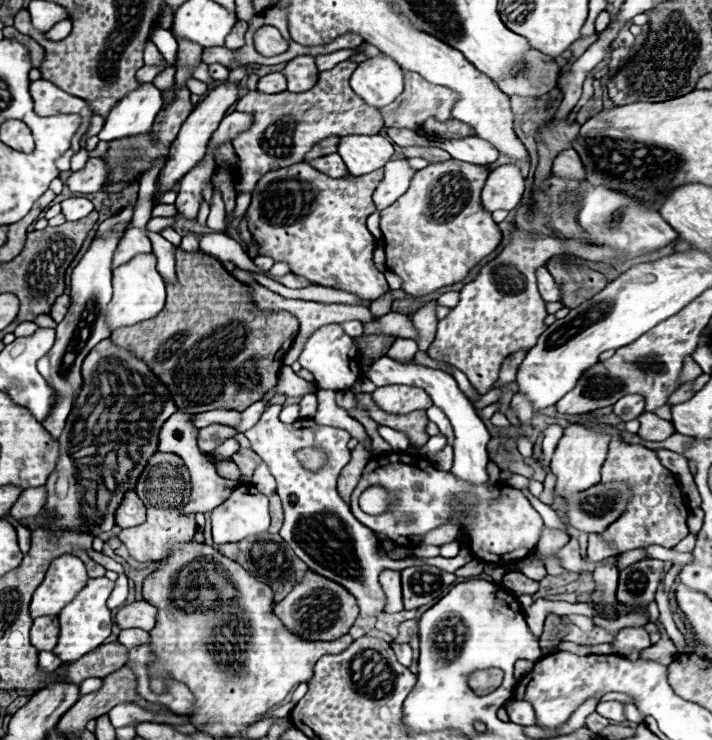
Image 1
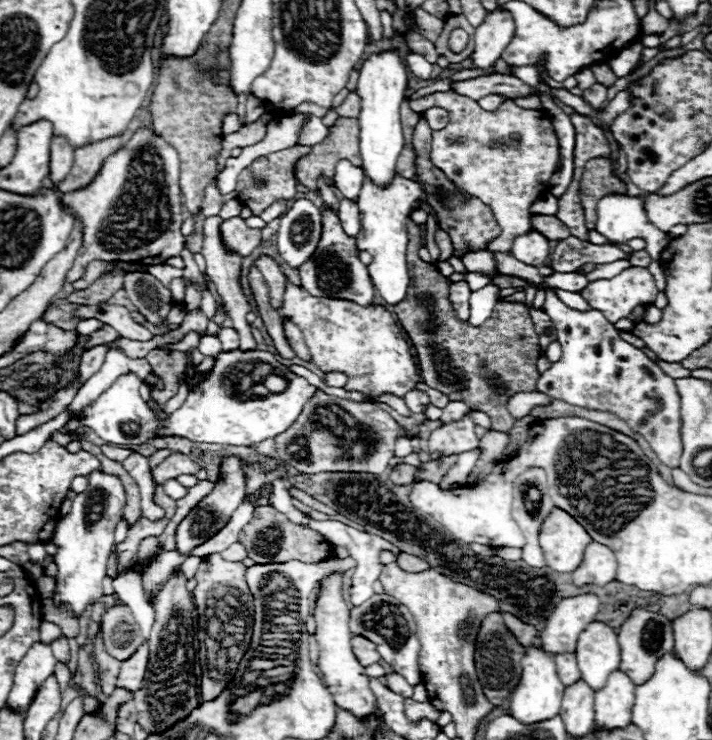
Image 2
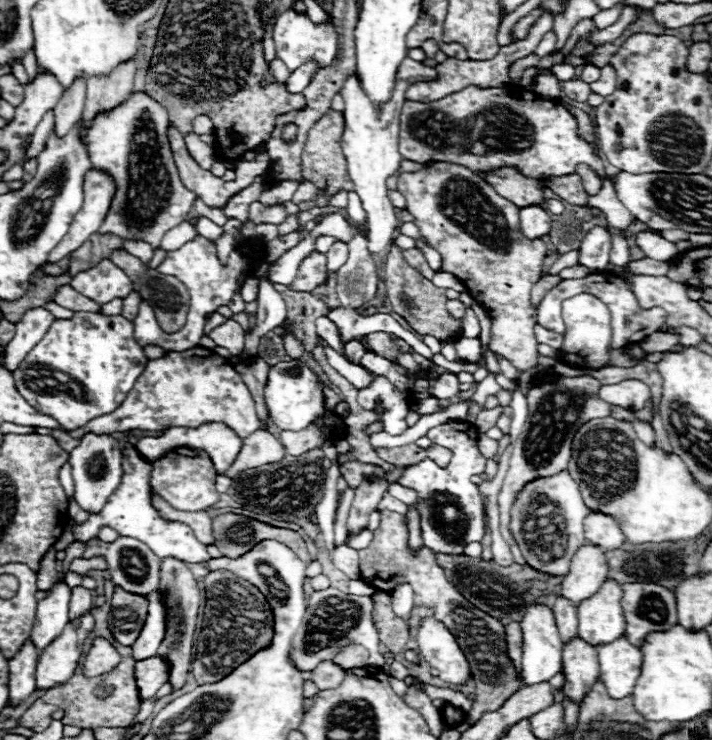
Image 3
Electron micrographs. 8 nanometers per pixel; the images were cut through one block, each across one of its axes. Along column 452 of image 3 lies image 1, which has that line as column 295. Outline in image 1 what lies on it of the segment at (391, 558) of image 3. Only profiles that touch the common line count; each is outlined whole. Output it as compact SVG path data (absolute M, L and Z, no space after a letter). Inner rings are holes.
M312 570L306 572L304 580L294 586L294 590L278 604L274 604L274 614L282 620L282 624L292 632L298 634L304 640L314 640L314 642L330 642L334 638L340 638L348 634L352 628L354 620L358 618L358 602L356 598L346 592L342 586L338 586L332 580L326 580Z

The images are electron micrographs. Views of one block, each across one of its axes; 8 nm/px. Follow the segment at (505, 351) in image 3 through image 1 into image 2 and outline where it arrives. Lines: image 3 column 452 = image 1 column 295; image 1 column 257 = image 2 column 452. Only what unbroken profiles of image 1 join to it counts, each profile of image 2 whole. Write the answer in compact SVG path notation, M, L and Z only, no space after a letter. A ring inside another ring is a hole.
M420 114L420 120L418 120L416 128L414 128L414 140L412 142L414 142L414 150L416 150L416 164L418 164L418 178L416 180L424 188L424 198L432 206L432 210L434 210L434 214L438 218L438 226L450 234L452 244L454 244L454 256L466 254L468 252L466 246L472 246L474 252L484 250L484 244L500 234L500 226L494 220L490 208L486 208L476 198L472 198L470 202L464 202L464 196L454 188L454 184L446 178L446 174L442 174L442 170L438 170L432 164L432 160L430 160L432 128L428 126L424 114Z

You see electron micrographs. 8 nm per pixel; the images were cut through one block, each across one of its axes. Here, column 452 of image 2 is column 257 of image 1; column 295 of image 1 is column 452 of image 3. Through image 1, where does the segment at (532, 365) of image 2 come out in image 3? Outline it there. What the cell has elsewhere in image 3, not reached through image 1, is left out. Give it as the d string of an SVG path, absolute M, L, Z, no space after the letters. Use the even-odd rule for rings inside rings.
M392 242L390 252L386 256L384 264L386 272L386 288L388 288L388 302L390 308L400 314L414 332L420 336L434 336L436 340L446 340L446 338L460 338L462 336L462 320L456 320L448 314L446 310L446 290L436 288L430 280L426 280L418 270L414 270L402 256L402 250Z

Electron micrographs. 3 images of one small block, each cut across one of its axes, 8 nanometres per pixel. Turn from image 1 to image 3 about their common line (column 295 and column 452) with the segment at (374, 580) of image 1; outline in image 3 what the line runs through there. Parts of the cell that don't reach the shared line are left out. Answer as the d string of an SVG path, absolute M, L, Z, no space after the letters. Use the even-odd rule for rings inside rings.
M440 424L436 428L430 428L428 430L428 438L432 443L442 445L448 448L452 452L452 460L446 468L440 468L438 464L426 460L426 462L420 462L420 464L414 464L414 466L408 466L400 484L402 486L408 486L408 488L414 488L418 490L418 496L420 496L420 504L418 504L418 514L420 514L420 528L422 528L422 540L426 544L426 548L434 550L434 552L454 552L454 554L462 554L464 548L470 544L470 542L480 542L482 536L484 536L484 522L482 522L482 496L480 496L480 490L478 490L478 484L472 482L472 476L478 476L484 472L486 468L486 458L478 452L478 446L476 446L476 438L470 438L466 432L468 428L462 428L458 424Z

